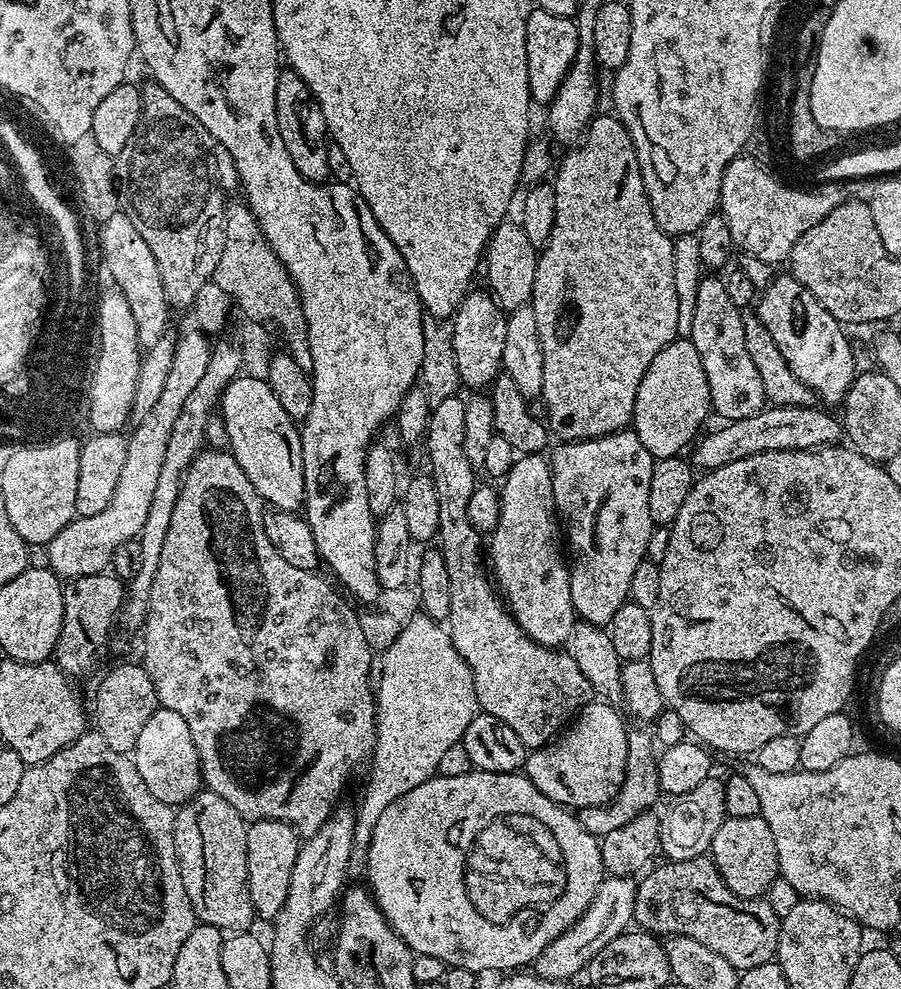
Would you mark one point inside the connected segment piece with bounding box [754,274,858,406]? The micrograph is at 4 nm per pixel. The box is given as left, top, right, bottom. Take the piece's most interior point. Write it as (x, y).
(819, 354)

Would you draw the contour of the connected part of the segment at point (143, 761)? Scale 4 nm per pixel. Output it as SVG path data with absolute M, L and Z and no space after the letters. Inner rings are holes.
M159 707L154 714L150 714L142 734L138 734L134 759L138 774L142 774L142 782L146 782L150 794L162 802L179 806L201 791L198 750L194 746L194 738L190 738L190 726L186 726L186 722L180 715L174 714L174 710Z

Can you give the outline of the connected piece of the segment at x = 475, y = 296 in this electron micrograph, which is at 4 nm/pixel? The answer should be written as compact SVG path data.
M469 290L457 306L455 314L450 318L452 336L450 342L454 346L456 364L461 383L472 390L489 387L501 371L502 351L506 346L507 315L497 304L492 293L487 290Z

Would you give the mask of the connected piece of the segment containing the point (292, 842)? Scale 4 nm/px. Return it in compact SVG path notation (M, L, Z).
M253 820L246 834L246 870L250 900L257 917L262 921L275 921L276 915L290 894L290 874L294 874L294 862L300 853L302 840L292 825L281 820Z

